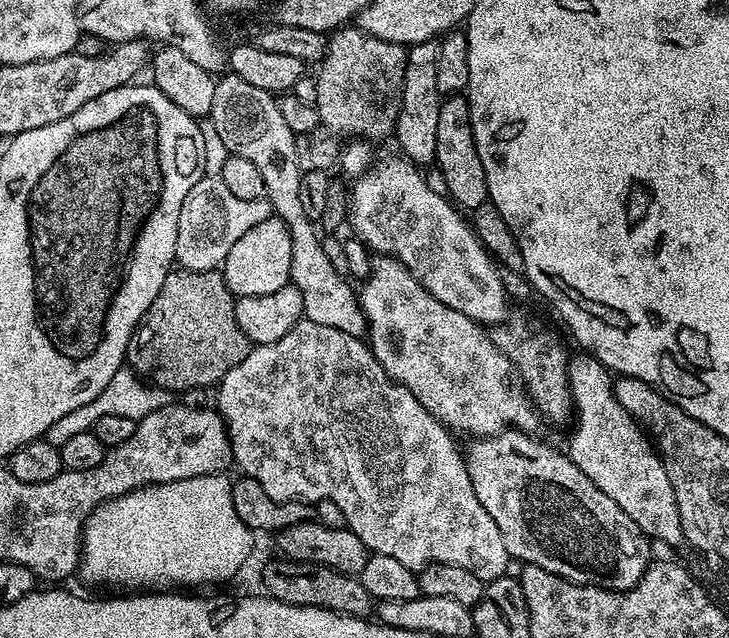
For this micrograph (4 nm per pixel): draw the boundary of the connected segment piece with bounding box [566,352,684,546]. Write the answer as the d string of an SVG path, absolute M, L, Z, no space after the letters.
M585 352L573 353L568 362L568 385L574 409L574 432L570 444L566 447L567 455L580 470L604 494L609 495L618 506L634 519L635 524L651 539L663 540L664 543L676 546L683 543L681 515L678 514L677 499L669 475L666 474L664 461L655 449L655 445L642 427L633 419L628 411L618 402L614 394L614 380L604 364Z

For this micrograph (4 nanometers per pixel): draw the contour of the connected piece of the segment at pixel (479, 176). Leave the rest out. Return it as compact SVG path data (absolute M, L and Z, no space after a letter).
M452 94L441 103L438 114L438 138L436 139L435 167L440 167L444 179L443 191L449 200L461 210L471 210L482 206L488 200L486 174L474 146L474 134L470 122L467 99L460 94Z

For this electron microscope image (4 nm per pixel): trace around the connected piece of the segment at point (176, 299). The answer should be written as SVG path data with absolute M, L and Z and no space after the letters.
M177 267L169 271L166 282L162 282L162 290L158 290L154 302L150 302L146 314L136 323L126 360L133 372L147 378L155 387L175 394L215 385L239 360L246 358L248 351L250 341L238 326L236 300L226 286L223 271L191 272L188 268Z

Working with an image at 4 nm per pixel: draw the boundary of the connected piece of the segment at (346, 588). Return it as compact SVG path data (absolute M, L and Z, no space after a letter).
M275 558L264 568L263 591L273 600L298 606L318 606L326 610L340 612L343 616L368 618L373 615L374 601L372 595L362 586L359 578L347 576L324 564L311 564L301 560Z

